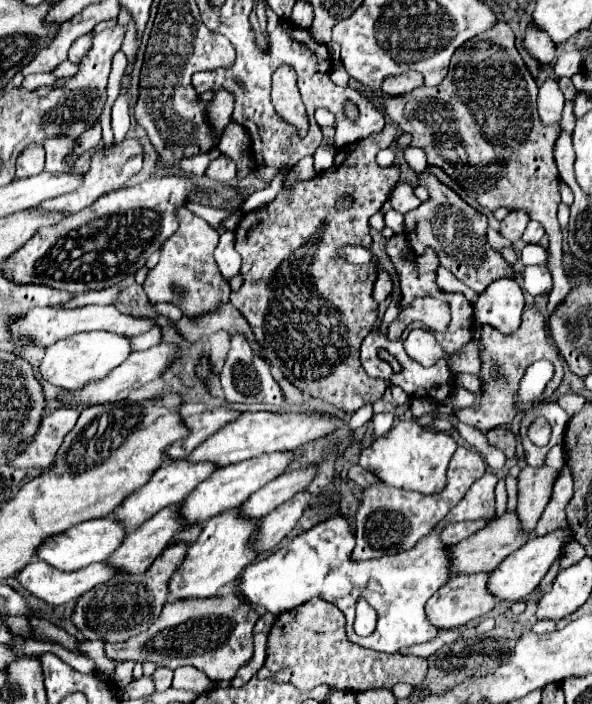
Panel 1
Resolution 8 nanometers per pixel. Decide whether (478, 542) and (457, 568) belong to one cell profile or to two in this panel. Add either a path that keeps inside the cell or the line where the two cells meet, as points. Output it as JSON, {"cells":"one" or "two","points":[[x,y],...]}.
{"cells":"one","points":[[463,553]]}

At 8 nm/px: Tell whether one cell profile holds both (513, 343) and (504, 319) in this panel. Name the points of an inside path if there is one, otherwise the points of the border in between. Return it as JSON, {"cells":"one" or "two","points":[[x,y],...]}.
{"cells":"two","points":[[481,325],[493,326],[505,335],[513,334],[521,327],[524,310]]}

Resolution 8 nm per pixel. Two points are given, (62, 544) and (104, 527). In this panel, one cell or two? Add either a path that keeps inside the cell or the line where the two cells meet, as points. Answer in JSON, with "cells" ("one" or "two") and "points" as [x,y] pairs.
{"cells":"one","points":[[64,543]]}

